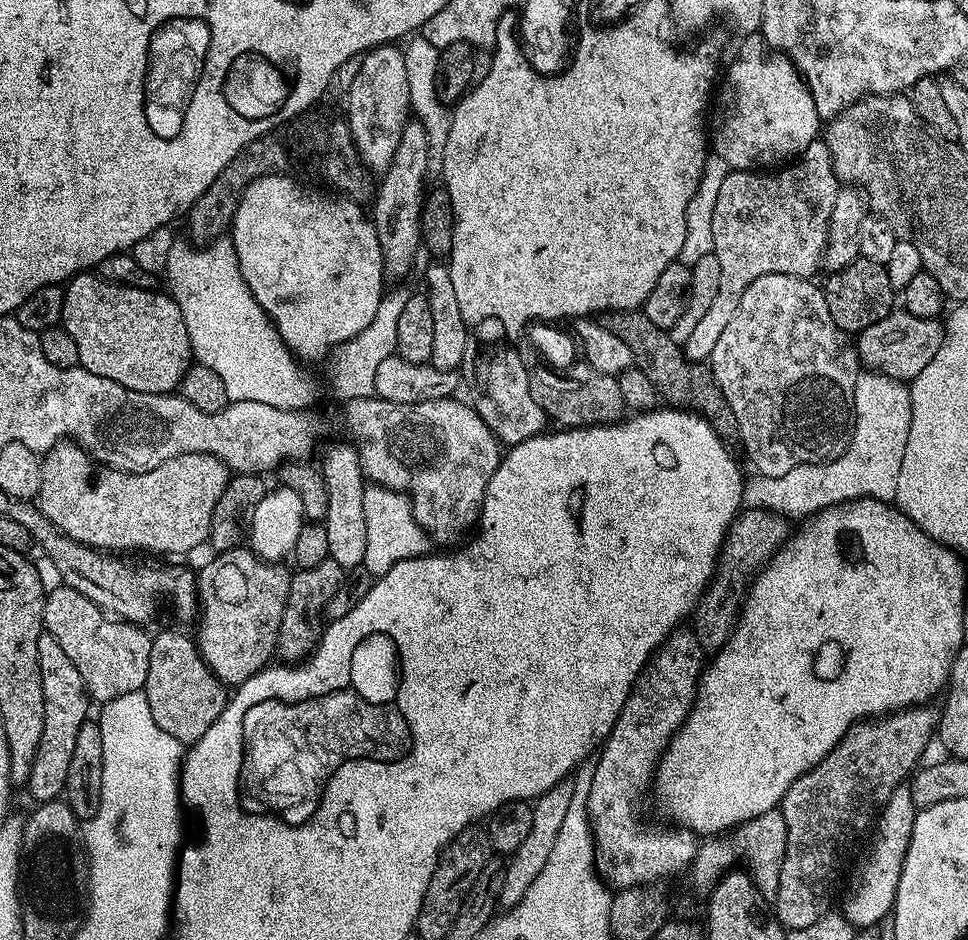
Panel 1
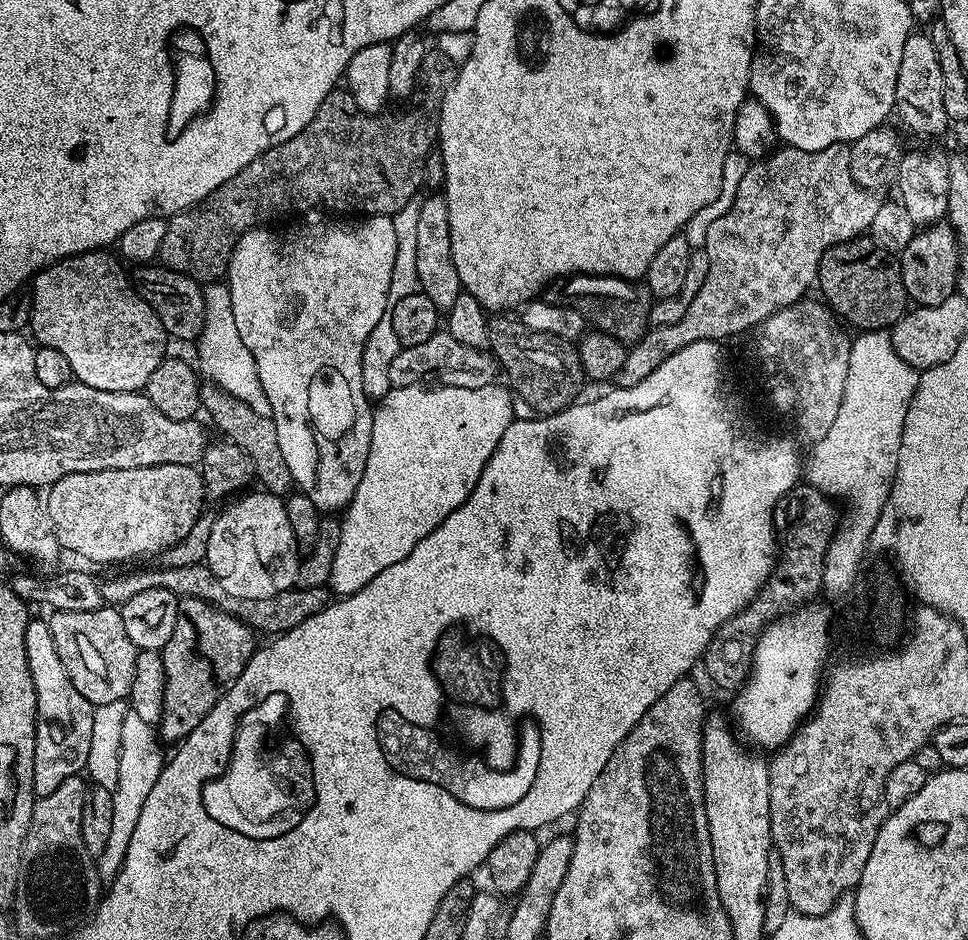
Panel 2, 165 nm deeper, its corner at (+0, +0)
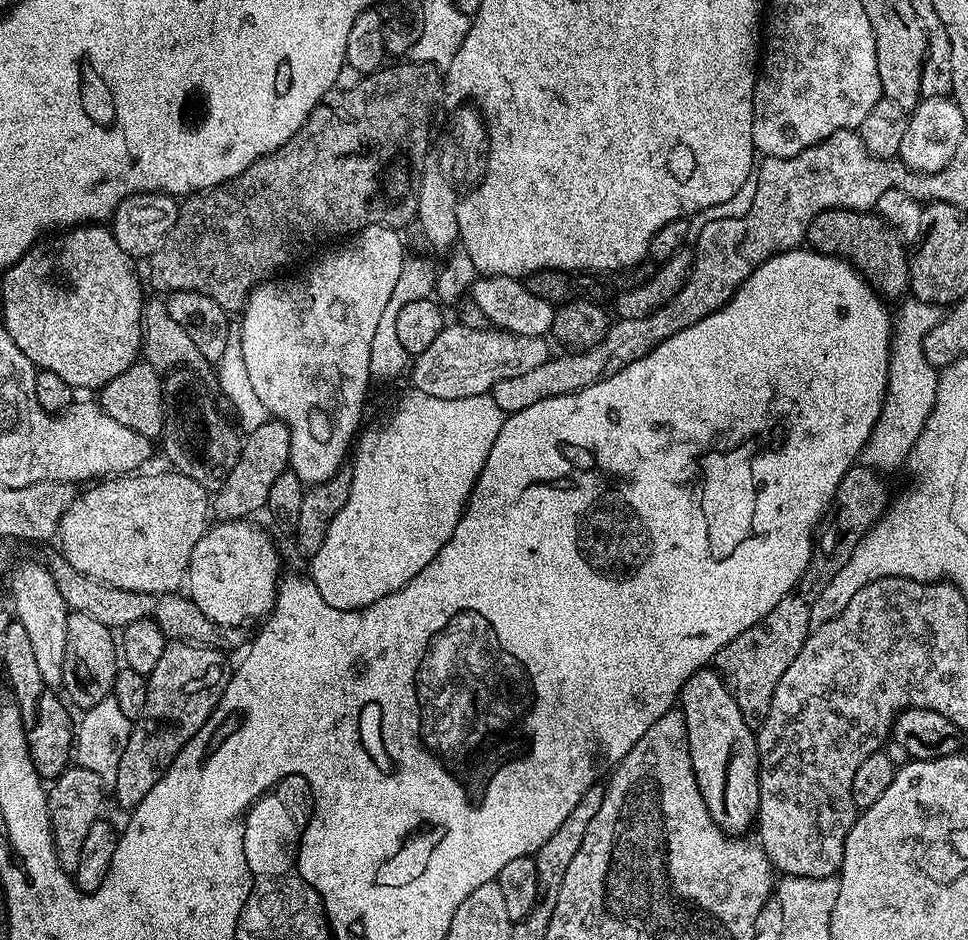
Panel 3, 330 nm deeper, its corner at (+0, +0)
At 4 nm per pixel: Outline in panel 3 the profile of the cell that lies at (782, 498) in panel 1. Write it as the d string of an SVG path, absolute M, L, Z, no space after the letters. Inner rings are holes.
M915 298L905 299L904 302L897 312L895 309L892 322L892 349L884 405L862 453L863 463L877 470L896 468L899 464L901 467L907 461L914 442L918 442L918 434L922 434L922 426L926 426L926 418L930 418L930 410L934 410L938 394L940 372L926 362L924 338L940 321L941 309Z

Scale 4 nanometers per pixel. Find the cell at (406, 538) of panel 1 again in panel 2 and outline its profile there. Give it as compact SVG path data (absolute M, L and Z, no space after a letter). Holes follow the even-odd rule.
M493 382L477 388L449 384L392 387L378 401L372 413L366 470L362 470L362 482L358 482L358 490L348 507L343 509L340 520L340 537L328 579L331 591L337 597L353 596L366 586L366 582L378 578L386 566L402 562L430 530L470 498L474 486L478 486L478 478L482 478L482 470L486 470L486 462L490 462L490 454L494 454L498 442L502 442L506 426L513 422L512 400L513 393L504 384Z

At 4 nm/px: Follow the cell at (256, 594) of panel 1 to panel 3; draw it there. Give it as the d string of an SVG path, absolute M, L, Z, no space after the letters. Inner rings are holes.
M168 642L162 650L154 670L146 676L148 689L146 690L146 706L142 706L142 714L132 725L132 733L126 742L126 750L122 750L122 758L118 758L118 770L110 788L116 791L116 800L125 810L131 810L150 794L154 782L166 774L166 770L178 758L182 746L202 730L206 718L218 706L220 695L226 690L230 675L229 657L218 648L204 648L201 644L187 642Z

